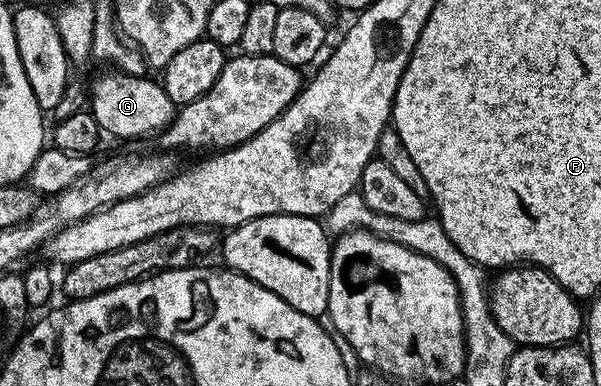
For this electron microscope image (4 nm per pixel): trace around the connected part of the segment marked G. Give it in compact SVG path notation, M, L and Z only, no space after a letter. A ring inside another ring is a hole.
M111 72L90 85L90 111L101 130L112 137L148 137L167 129L176 116L177 106L166 95L163 84L155 85L148 75Z

